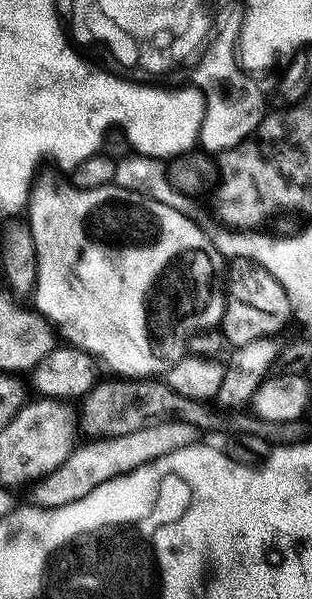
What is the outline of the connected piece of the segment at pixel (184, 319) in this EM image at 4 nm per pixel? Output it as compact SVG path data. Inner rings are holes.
M63 183L63 185L38 185L33 186L30 200L28 202L28 210L30 209L30 218L28 218L28 224L30 227L30 234L34 240L34 246L36 247L36 255L38 256L38 286L34 288L32 294L33 304L36 306L37 312L41 313L51 325L54 326L55 330L60 334L67 346L83 349L85 353L90 354L94 358L95 362L107 365L111 369L111 374L117 375L122 379L154 379L159 375L165 375L169 369L176 363L180 363L180 359L184 359L191 352L190 341L198 334L205 334L210 331L214 325L215 327L221 326L222 317L226 313L226 299L228 296L228 273L227 270L222 270L224 265L224 259L220 255L220 251L216 251L216 247L210 241L210 237L207 235L205 228L200 224L197 225L197 220L194 217L186 217L180 211L176 211L172 207L168 207L168 203L160 203L156 199L152 199L148 195L140 195L136 191L128 191L124 187L114 185L113 187L105 185L104 187L96 187L95 189L76 189L69 183Z

